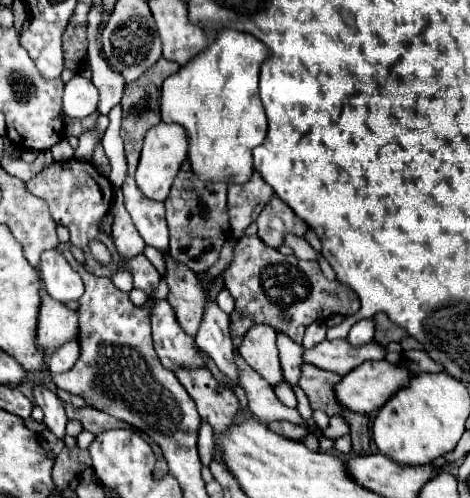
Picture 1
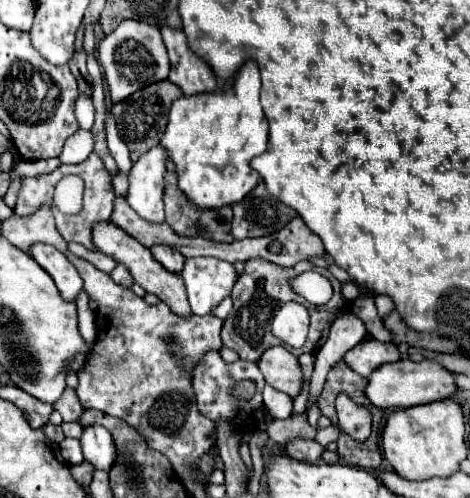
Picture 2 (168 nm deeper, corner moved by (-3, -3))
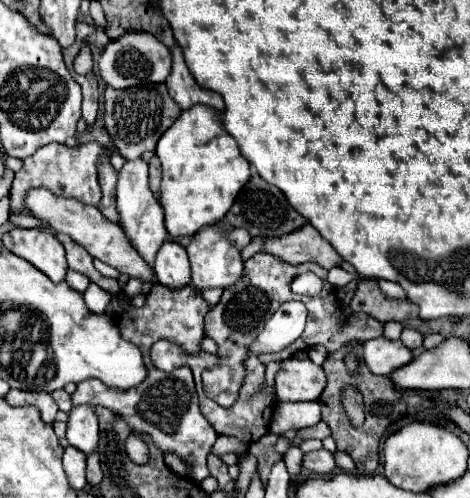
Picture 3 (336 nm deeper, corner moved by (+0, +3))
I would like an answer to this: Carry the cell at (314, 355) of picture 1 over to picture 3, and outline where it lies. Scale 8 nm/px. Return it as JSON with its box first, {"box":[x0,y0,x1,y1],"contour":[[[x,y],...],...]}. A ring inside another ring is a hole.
{"box":[362,338,412,376],"contour":[[[374,338],[362,344],[364,348],[364,362],[374,374],[388,376],[392,370],[408,364],[412,360],[412,352],[400,340],[386,340]]]}

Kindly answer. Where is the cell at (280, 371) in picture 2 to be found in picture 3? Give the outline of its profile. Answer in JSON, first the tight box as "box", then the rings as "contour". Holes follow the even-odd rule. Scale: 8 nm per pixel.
{"box":[276,358,326,402],"contour":[[[286,358],[280,360],[282,368],[276,372],[276,392],[280,402],[306,402],[318,400],[326,386],[326,376],[312,360]]]}

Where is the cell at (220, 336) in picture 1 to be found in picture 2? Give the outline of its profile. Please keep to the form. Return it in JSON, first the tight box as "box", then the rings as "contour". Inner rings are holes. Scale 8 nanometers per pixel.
{"box":[181,258,237,316],"contour":[[[187,258],[181,276],[187,284],[191,312],[199,316],[211,314],[237,282],[233,264],[219,258]]]}

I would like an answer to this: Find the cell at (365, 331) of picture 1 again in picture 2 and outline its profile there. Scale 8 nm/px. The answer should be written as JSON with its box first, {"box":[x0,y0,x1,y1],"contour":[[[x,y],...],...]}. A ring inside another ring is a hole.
{"box":[375,294,395,316],"contour":[[[377,294],[377,296],[375,296],[375,306],[377,306],[379,316],[385,316],[385,314],[389,314],[389,312],[395,308],[393,300],[391,300],[389,296],[383,296],[383,294]]]}

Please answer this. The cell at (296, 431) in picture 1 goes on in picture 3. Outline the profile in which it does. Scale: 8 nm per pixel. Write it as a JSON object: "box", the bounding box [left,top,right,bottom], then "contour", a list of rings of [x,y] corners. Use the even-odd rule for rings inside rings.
{"box":[302,448,336,474],"contour":[[[320,448],[320,450],[312,450],[308,454],[304,454],[304,460],[302,460],[302,466],[310,472],[316,472],[316,474],[328,474],[328,472],[334,472],[336,470],[336,462],[334,462],[334,456]]]}

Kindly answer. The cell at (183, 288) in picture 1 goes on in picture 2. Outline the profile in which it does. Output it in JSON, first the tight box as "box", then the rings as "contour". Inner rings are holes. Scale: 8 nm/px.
{"box":[91,222,191,316],"contour":[[[97,222],[93,224],[93,230],[91,230],[91,236],[93,236],[93,244],[99,252],[111,256],[117,264],[123,264],[131,278],[145,290],[145,292],[151,292],[155,294],[159,300],[163,300],[175,314],[179,316],[189,316],[191,314],[191,308],[189,308],[189,302],[187,302],[187,294],[185,294],[185,284],[183,284],[183,278],[181,274],[167,274],[167,270],[163,270],[163,266],[159,266],[159,262],[153,258],[153,254],[145,248],[145,246],[139,246],[139,242],[135,242],[135,238],[131,238],[127,232],[119,230],[119,226],[115,226],[113,222]]]}

